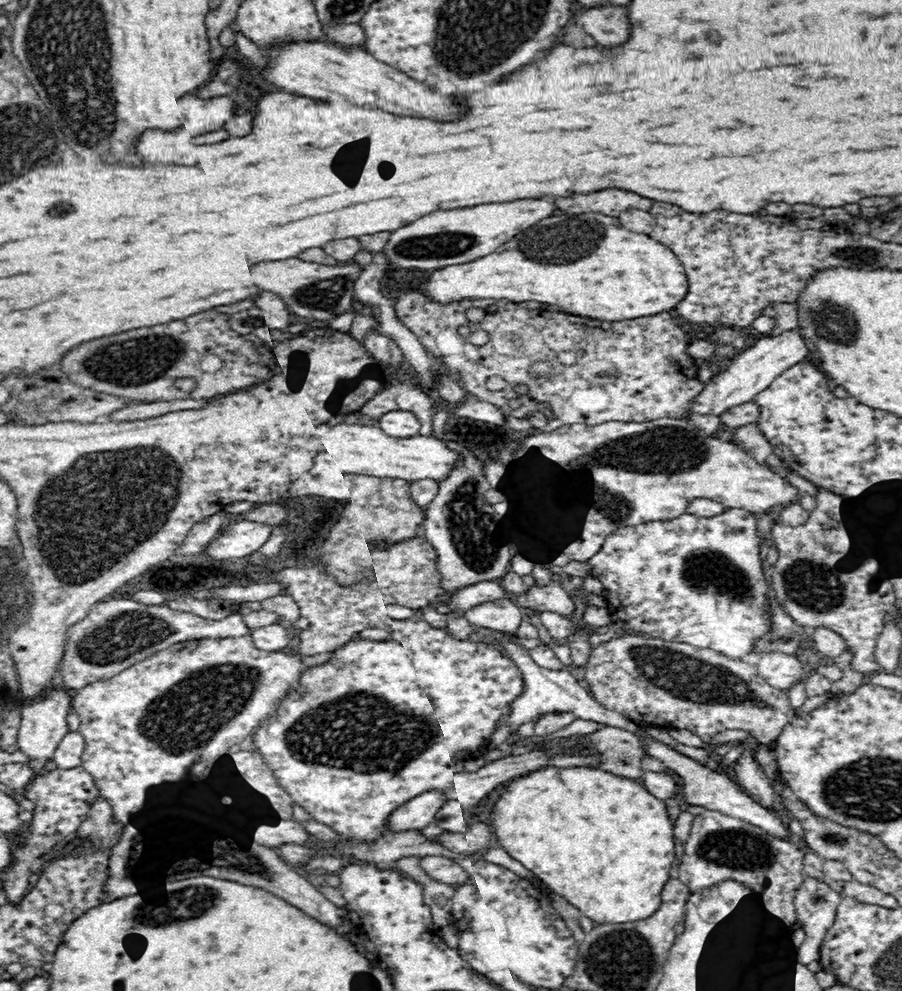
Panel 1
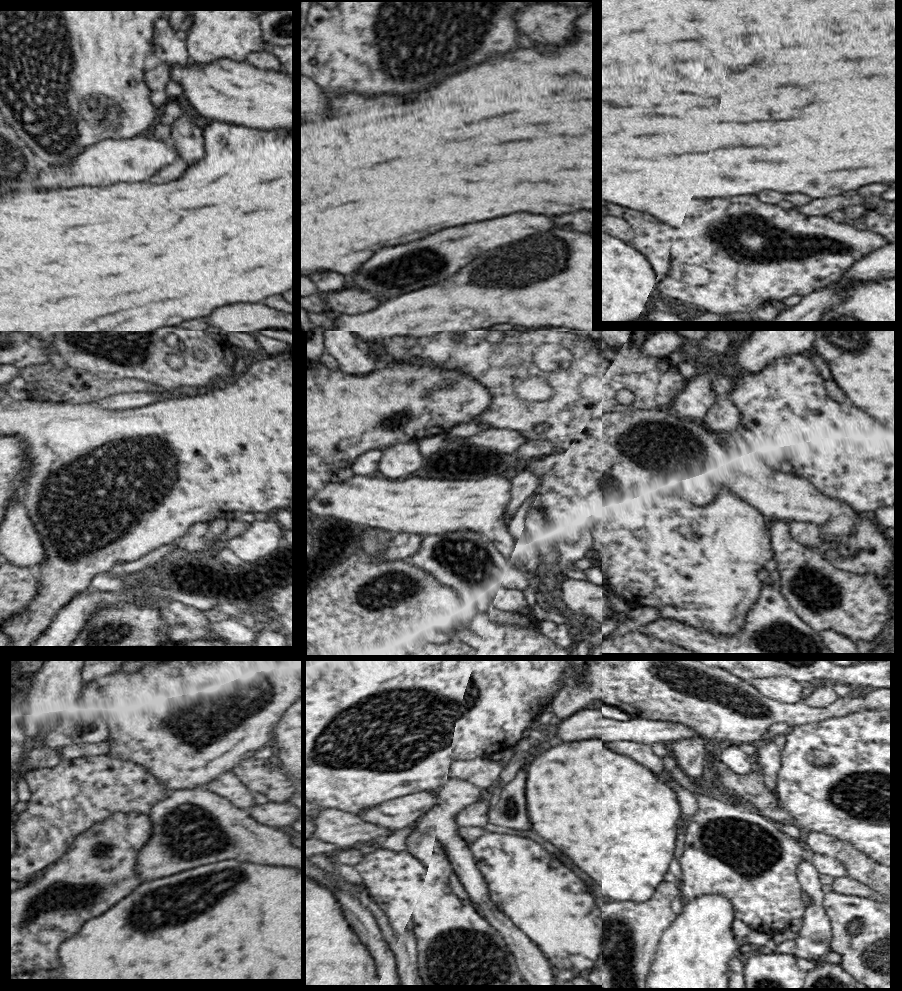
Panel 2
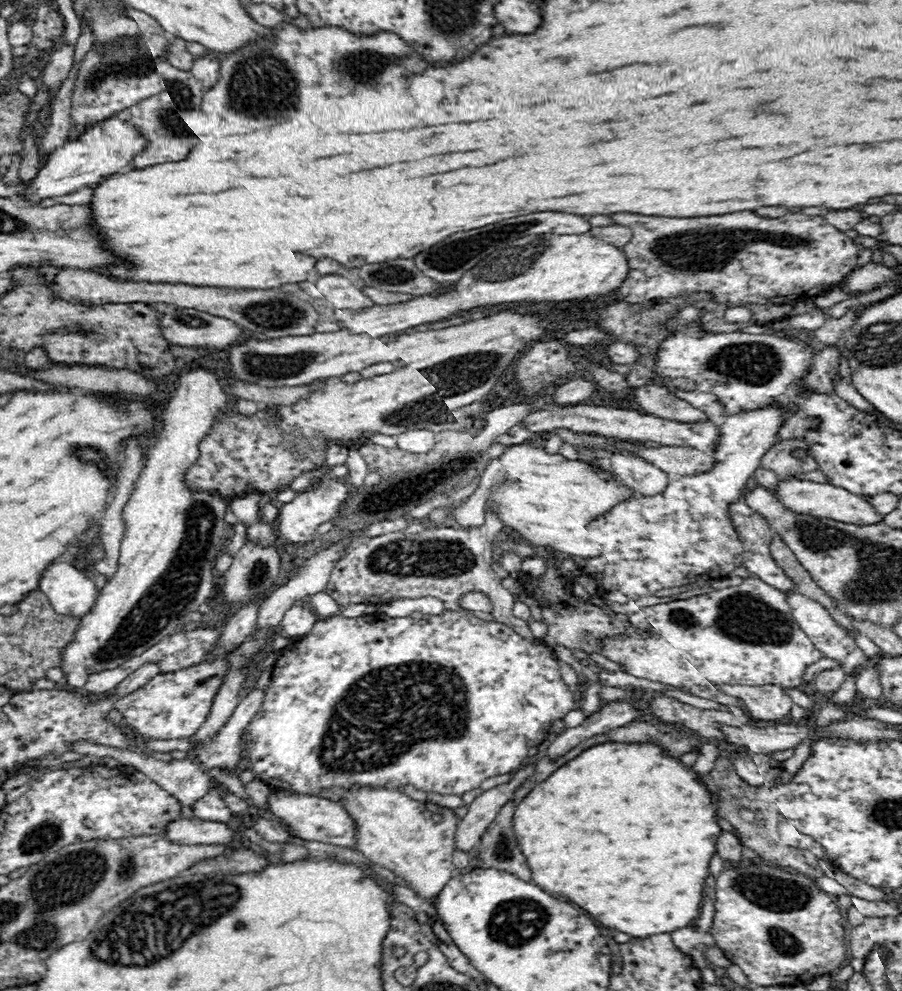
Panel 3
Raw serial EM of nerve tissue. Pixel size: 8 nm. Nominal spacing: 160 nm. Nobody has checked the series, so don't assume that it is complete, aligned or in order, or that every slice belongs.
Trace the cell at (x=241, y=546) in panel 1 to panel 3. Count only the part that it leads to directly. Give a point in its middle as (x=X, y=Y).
(x=298, y=520)

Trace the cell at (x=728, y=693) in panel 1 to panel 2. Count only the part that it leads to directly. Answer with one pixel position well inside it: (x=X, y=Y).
(x=648, y=681)

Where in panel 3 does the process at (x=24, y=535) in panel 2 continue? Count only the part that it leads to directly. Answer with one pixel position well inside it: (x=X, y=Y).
(x=69, y=587)

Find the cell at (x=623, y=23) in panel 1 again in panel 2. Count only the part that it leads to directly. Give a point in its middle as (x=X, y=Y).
(x=550, y=24)

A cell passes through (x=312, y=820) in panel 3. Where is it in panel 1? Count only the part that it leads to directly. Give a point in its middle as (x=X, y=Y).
(x=418, y=813)

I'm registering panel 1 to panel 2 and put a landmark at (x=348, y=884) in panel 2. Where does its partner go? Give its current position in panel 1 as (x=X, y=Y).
(x=331, y=904)

